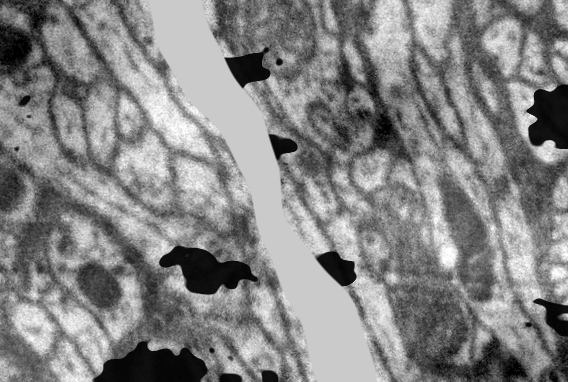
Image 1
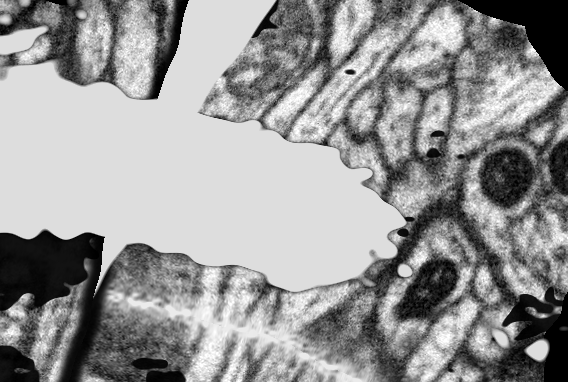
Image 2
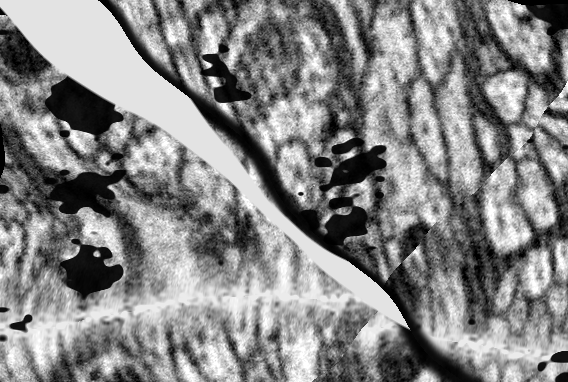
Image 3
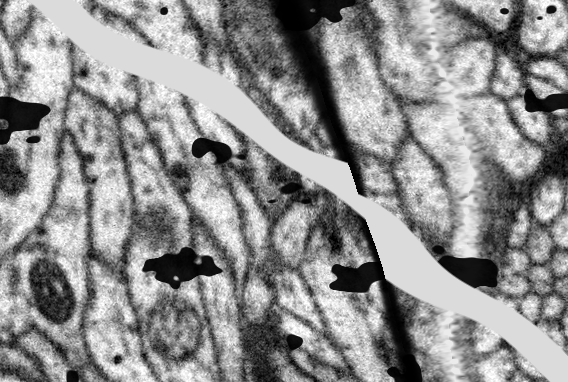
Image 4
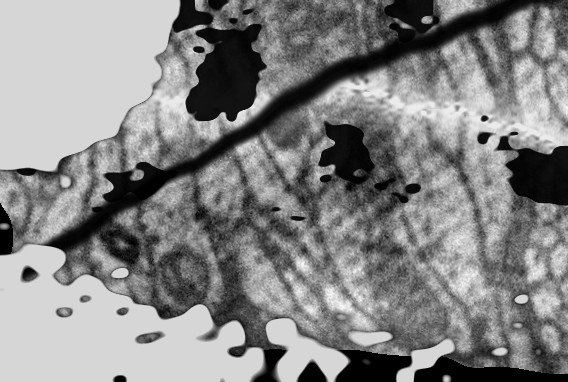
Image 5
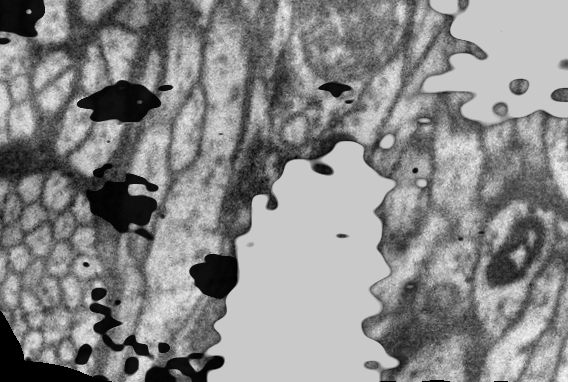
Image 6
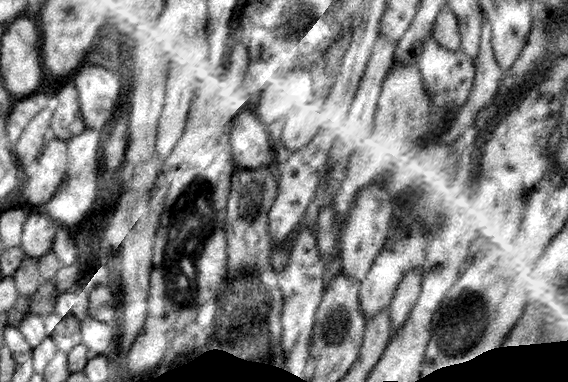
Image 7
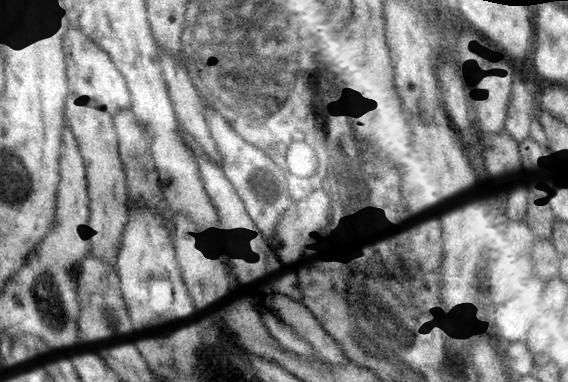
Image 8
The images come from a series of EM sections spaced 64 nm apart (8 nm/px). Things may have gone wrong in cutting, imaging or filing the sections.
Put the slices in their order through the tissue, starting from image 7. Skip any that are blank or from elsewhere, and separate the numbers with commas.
7, 3, 1, 2, 6, 5, 8, 4

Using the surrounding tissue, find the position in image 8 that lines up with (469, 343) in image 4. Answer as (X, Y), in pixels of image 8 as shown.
(491, 289)

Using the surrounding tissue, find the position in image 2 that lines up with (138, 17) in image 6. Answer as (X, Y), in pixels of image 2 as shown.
(48, 17)

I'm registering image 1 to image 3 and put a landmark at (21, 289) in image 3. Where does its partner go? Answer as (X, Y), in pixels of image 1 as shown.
(30, 287)

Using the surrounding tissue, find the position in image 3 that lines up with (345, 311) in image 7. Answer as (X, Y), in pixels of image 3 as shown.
(250, 376)

